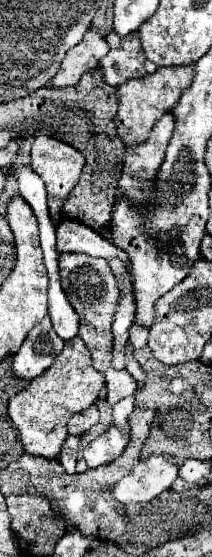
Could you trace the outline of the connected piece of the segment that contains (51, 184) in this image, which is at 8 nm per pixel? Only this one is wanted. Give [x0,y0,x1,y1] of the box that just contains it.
[30,134,84,224]

